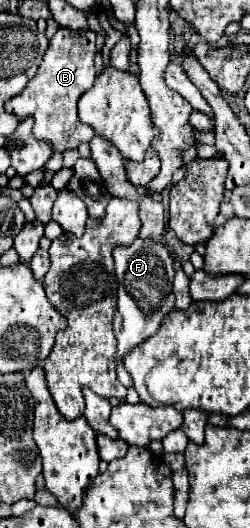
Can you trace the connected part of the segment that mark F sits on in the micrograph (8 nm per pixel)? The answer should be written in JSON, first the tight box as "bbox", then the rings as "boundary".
{"bbox":[113,239,175,359],"boundary":[[[135,239],[133,245],[117,245],[117,249],[113,249],[113,259],[119,281],[113,333],[117,337],[117,359],[123,359],[129,349],[151,337],[159,329],[163,315],[175,307],[175,295],[171,289],[175,269],[167,247],[157,241]]]}

